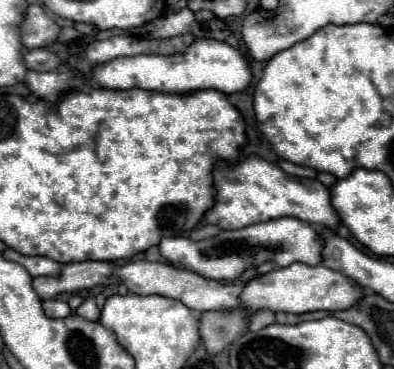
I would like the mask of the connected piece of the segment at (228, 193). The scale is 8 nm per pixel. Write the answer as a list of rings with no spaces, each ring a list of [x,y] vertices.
[[[249,157],[235,167],[219,165],[215,169],[215,205],[205,213],[205,219],[213,225],[225,227],[247,227],[249,223],[261,223],[265,219],[279,219],[293,215],[301,221],[339,231],[341,219],[333,211],[329,189],[317,179],[301,179],[287,175],[279,165],[263,161],[259,157]]]

